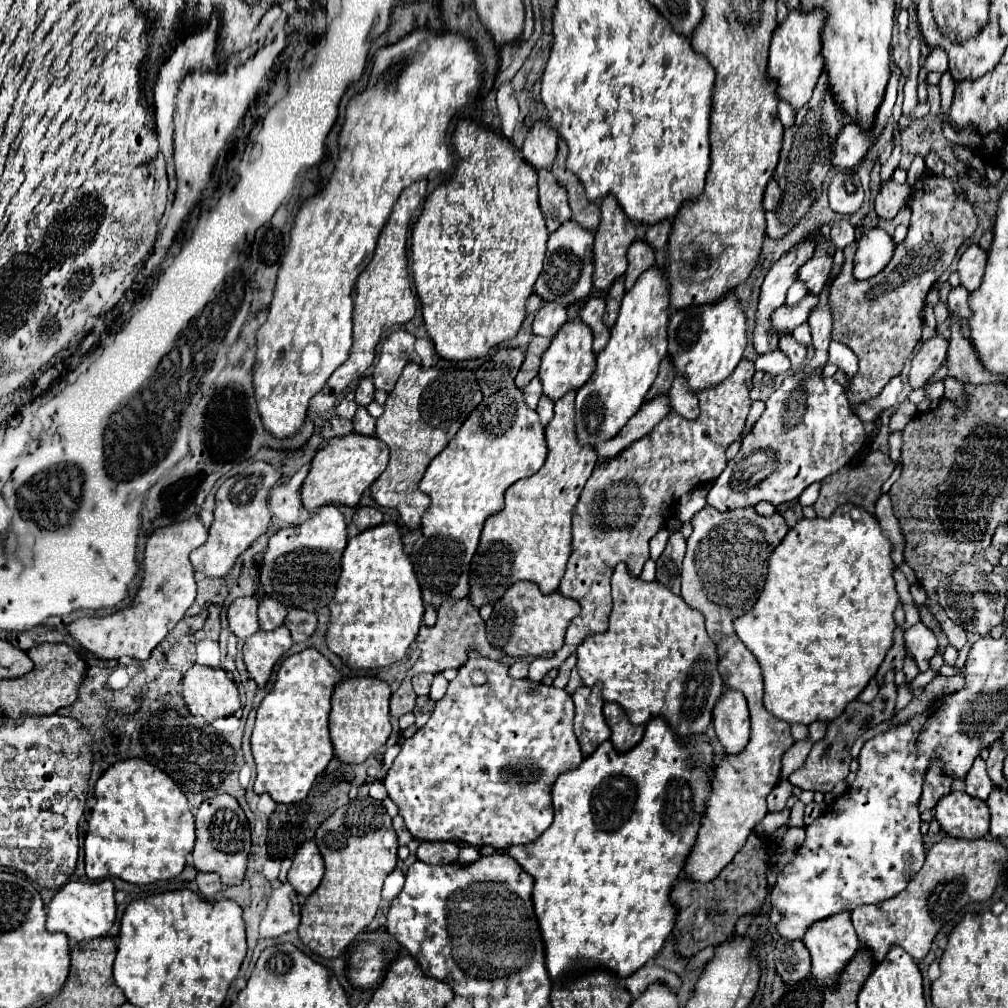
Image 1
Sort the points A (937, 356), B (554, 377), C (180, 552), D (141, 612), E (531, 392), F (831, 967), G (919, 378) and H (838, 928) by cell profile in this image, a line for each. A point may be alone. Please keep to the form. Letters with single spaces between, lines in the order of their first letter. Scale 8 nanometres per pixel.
A G
B
C D
E
F H

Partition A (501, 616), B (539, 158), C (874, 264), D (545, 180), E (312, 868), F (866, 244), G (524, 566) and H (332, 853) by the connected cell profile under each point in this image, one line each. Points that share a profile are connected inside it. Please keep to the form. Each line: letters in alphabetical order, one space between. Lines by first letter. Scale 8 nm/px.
A
B
C F
D
E
G
H

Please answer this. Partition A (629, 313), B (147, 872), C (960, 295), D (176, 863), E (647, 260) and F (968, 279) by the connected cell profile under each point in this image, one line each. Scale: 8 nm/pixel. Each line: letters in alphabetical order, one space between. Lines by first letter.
A
B D
C
E
F

